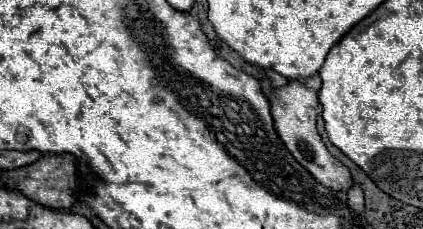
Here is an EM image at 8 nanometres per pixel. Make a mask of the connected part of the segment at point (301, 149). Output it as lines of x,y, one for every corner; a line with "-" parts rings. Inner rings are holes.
290,80
288,86
276,90
270,96
270,104
272,104
272,116
274,116
274,128
278,132
278,136
282,138
282,142
286,144
286,148
290,150
290,154
296,158
298,164
302,164
316,182
320,182
322,186
330,188
332,192
348,192
354,184
348,168
338,162
324,146
324,142
320,140
320,134
316,130
316,112
314,106
318,104
318,94
310,88
306,88
304,84

